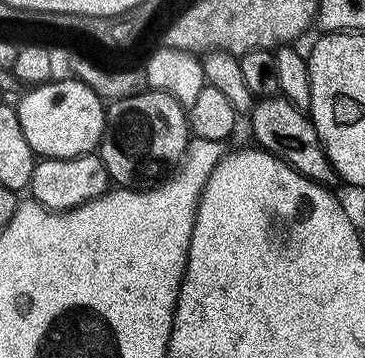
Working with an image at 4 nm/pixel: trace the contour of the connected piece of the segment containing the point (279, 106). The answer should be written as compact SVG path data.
M264 97L253 104L248 120L257 141L255 144L261 150L270 152L277 159L284 160L288 166L311 179L313 183L330 185L335 182L334 167L326 156L326 150L322 148L314 123L303 108L297 107L289 99Z

